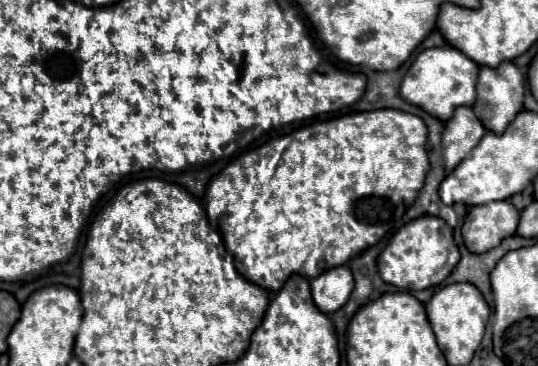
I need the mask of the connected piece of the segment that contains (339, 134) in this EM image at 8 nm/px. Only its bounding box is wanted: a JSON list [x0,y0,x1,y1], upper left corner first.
[205,108,429,292]

